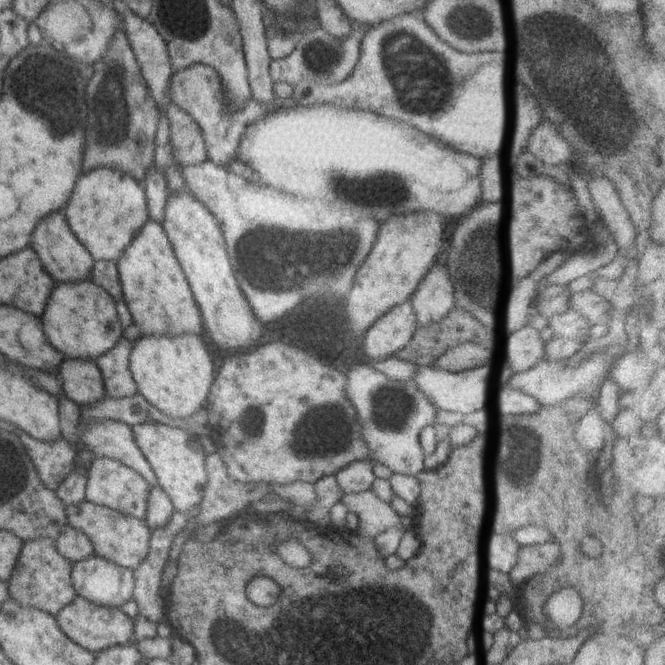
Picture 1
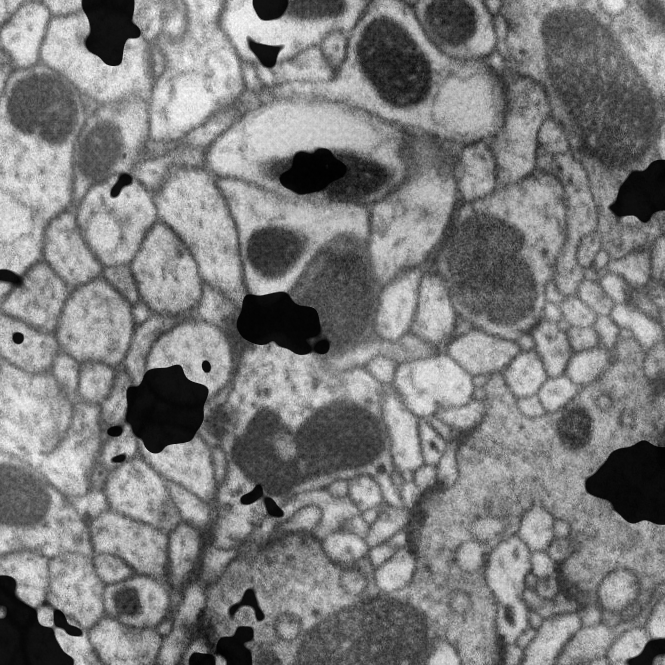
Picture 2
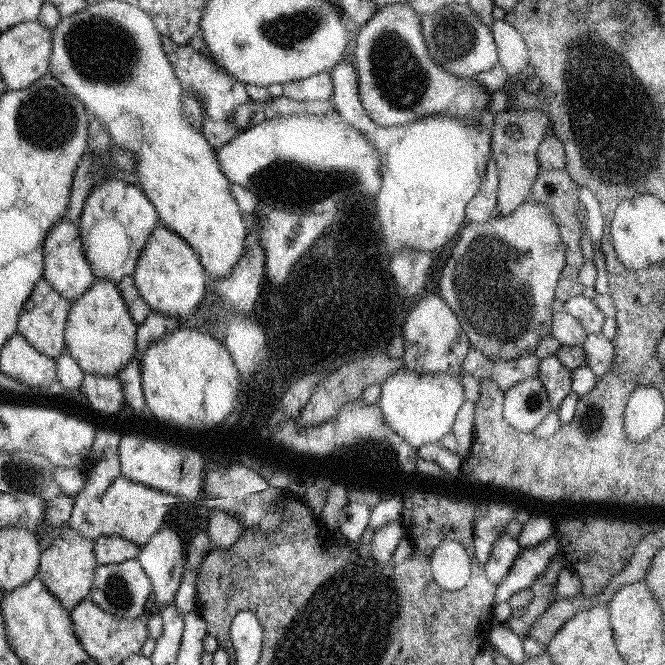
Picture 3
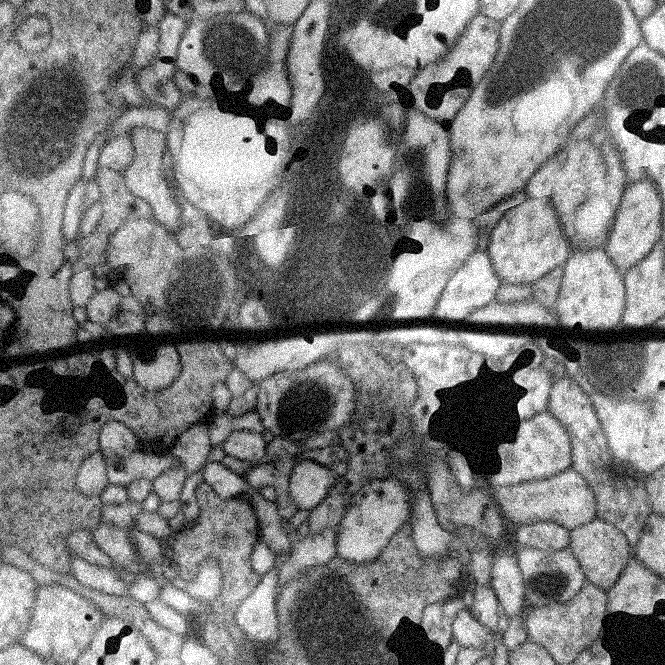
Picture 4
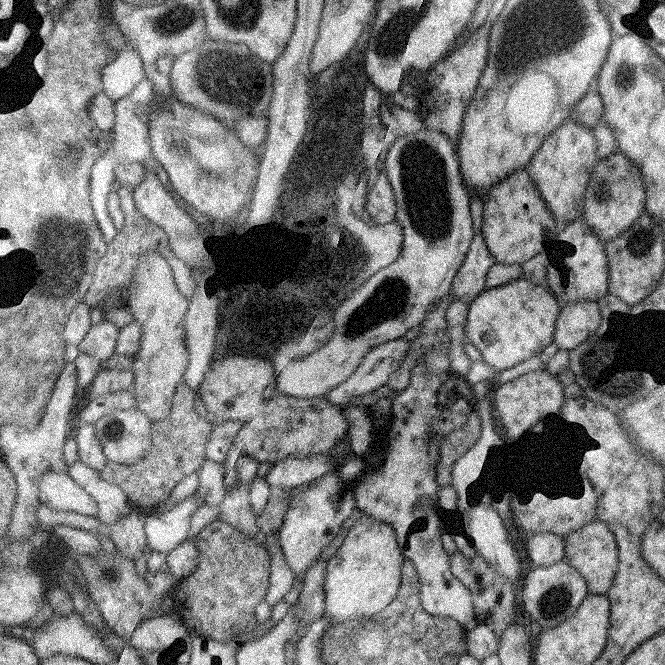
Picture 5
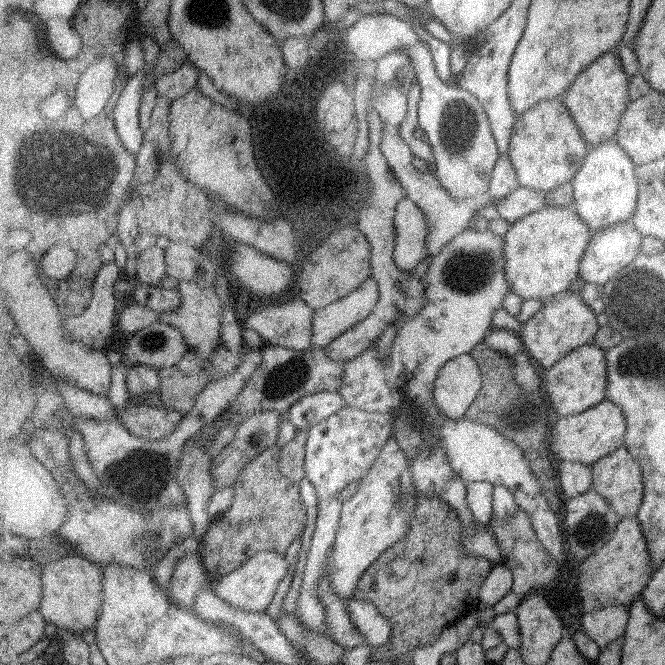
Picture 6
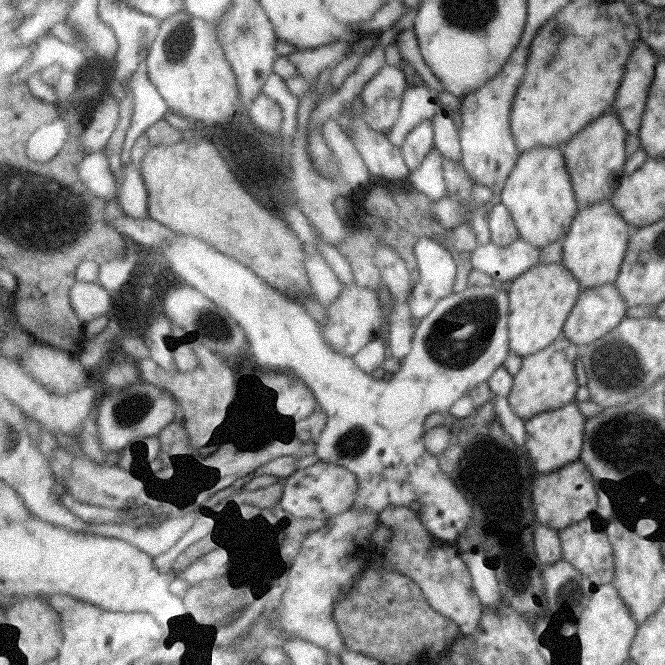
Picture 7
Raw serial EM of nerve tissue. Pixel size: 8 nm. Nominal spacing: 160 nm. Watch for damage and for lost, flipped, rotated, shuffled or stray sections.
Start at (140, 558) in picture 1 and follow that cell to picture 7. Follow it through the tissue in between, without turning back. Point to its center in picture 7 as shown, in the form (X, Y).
(559, 500)

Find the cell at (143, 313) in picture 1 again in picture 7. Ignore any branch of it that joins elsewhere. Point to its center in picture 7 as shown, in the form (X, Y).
(541, 199)

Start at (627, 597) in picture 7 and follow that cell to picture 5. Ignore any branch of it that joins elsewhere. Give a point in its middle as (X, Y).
(632, 492)

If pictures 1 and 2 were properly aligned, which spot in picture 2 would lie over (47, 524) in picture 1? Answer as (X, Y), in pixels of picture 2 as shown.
(76, 550)

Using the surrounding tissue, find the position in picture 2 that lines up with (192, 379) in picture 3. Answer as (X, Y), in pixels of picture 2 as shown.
(185, 347)

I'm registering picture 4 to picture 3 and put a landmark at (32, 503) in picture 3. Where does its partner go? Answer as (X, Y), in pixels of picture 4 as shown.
(630, 503)

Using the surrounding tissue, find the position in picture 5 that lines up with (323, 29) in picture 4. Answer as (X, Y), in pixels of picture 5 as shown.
(307, 53)

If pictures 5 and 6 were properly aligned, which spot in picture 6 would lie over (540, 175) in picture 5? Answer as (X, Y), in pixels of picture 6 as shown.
(564, 120)

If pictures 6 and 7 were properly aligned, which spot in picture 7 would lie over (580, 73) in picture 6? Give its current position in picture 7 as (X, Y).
(569, 145)

